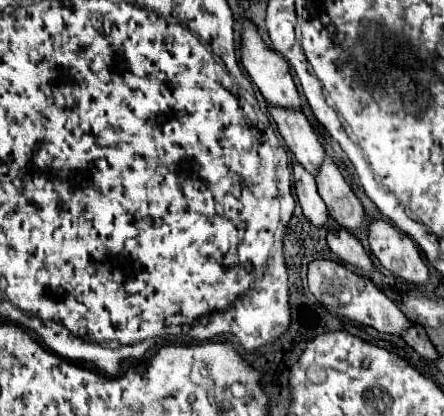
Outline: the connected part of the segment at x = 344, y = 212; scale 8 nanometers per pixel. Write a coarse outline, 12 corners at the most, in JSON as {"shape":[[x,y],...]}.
{"shape":[[329,157],[317,187],[329,215],[355,233],[365,211]]}

